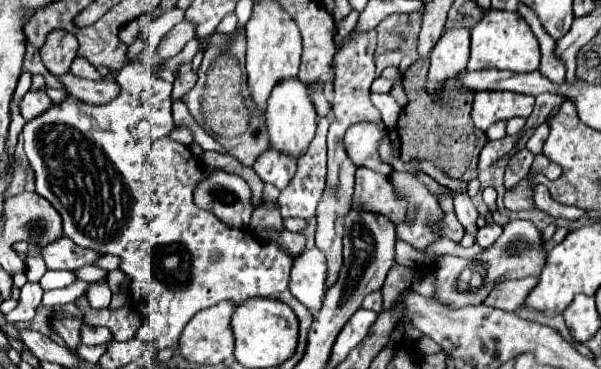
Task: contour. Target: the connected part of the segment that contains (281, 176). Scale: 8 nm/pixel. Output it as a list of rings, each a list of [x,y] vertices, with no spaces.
[[[268,147],[252,165],[252,169],[258,173],[258,177],[264,183],[272,183],[278,189],[284,189],[290,179],[292,173],[296,171],[296,159],[292,155],[286,155],[274,147]]]

